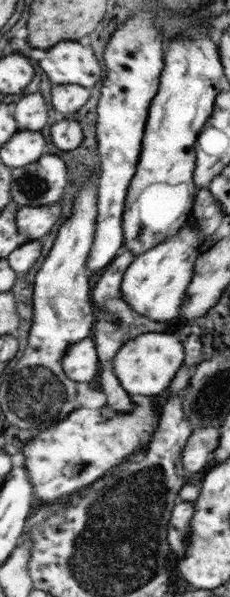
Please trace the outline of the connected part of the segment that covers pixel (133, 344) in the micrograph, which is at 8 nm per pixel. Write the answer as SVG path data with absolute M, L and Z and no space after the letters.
M148 332L128 340L116 352L116 356L112 358L112 366L114 366L112 372L128 395L142 394L142 396L156 397L156 394L160 394L170 384L182 360L184 360L182 344L176 336Z

